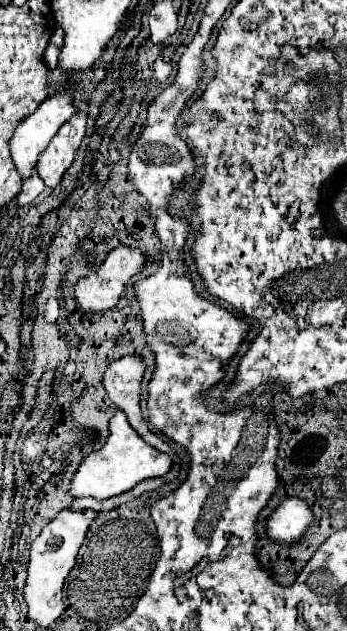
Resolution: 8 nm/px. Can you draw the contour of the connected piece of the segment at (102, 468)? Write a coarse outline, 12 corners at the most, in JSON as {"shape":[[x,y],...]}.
{"shape":[[117,411],[71,495],[111,499],[163,477],[173,459]]}

